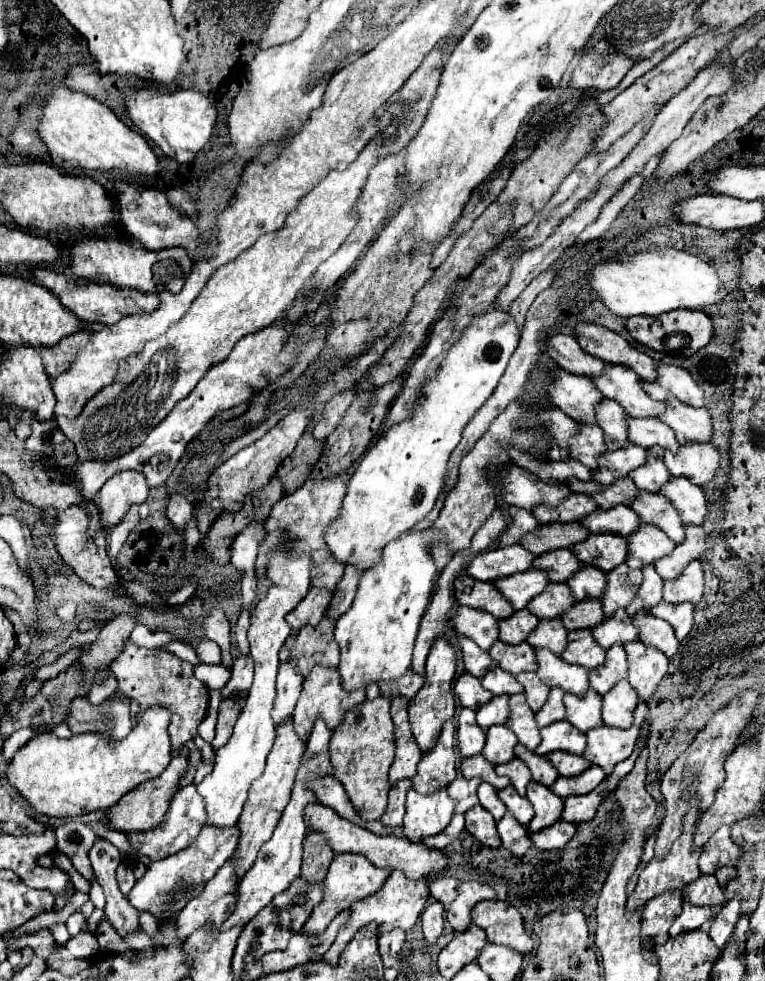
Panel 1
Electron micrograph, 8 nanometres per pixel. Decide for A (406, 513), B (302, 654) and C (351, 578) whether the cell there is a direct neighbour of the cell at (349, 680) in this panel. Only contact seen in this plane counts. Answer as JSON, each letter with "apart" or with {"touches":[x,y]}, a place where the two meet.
{"A":{"touches":[384,548]},"B":{"touches":[337,644]},"C":{"touches":[353,597]}}

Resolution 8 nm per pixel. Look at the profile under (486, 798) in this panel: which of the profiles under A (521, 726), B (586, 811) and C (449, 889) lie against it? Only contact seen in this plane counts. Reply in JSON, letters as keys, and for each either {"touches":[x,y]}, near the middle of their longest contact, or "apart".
{"A":"apart","B":"apart","C":"apart"}

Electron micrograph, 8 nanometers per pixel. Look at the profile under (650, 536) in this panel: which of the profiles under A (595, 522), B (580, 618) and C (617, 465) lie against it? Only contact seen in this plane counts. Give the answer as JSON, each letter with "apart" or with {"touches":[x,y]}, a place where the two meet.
{"A":{"touches":[633,530]},"B":"apart","C":"apart"}

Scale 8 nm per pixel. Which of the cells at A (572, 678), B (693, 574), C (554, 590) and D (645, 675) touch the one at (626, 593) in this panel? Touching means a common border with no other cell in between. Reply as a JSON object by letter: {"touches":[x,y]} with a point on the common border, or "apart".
{"A":"apart","B":"apart","C":"apart","D":"apart"}

